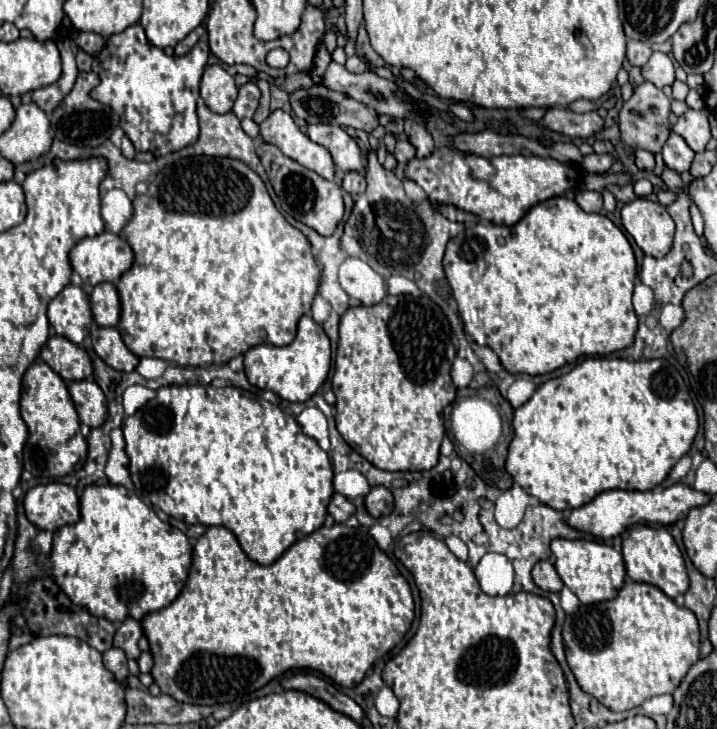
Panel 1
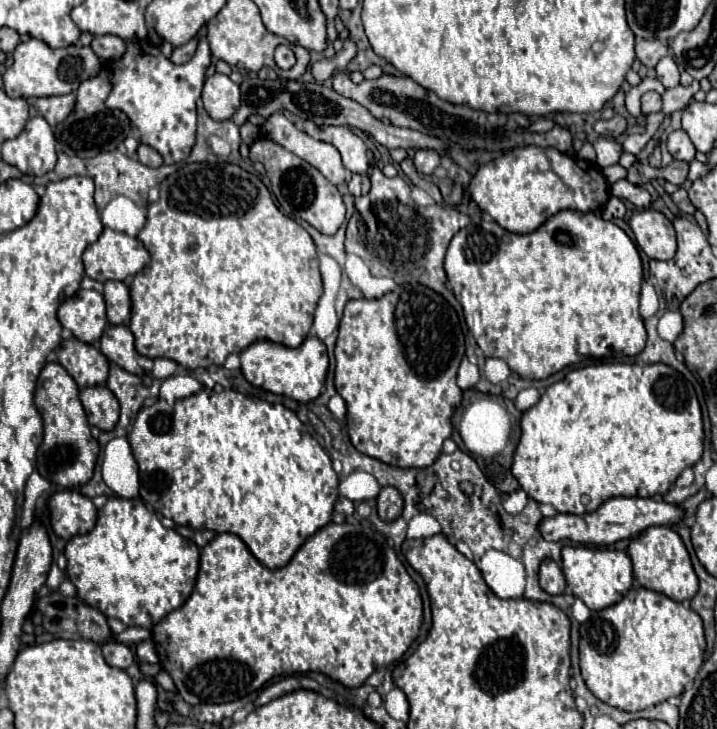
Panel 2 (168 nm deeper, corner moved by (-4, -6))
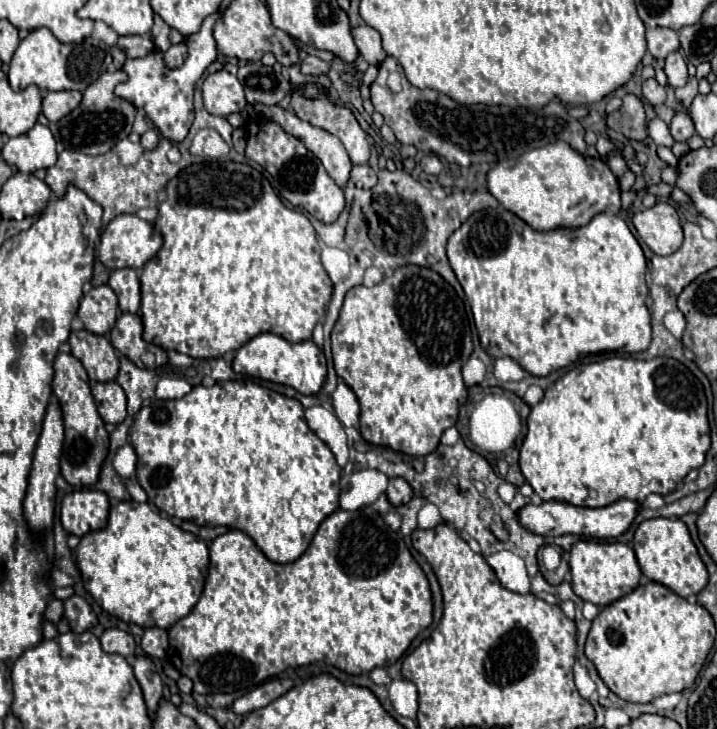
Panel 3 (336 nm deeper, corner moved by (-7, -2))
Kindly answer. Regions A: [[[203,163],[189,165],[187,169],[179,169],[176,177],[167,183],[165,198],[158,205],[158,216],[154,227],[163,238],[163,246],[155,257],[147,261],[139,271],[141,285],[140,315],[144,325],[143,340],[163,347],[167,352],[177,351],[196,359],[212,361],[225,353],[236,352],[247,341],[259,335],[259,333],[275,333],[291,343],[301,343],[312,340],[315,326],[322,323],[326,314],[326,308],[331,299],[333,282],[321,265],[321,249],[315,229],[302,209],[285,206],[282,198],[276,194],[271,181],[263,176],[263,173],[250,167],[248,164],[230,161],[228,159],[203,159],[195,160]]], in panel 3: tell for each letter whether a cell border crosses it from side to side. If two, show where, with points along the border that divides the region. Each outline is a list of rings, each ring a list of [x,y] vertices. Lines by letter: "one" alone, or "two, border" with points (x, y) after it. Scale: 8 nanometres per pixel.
A: one

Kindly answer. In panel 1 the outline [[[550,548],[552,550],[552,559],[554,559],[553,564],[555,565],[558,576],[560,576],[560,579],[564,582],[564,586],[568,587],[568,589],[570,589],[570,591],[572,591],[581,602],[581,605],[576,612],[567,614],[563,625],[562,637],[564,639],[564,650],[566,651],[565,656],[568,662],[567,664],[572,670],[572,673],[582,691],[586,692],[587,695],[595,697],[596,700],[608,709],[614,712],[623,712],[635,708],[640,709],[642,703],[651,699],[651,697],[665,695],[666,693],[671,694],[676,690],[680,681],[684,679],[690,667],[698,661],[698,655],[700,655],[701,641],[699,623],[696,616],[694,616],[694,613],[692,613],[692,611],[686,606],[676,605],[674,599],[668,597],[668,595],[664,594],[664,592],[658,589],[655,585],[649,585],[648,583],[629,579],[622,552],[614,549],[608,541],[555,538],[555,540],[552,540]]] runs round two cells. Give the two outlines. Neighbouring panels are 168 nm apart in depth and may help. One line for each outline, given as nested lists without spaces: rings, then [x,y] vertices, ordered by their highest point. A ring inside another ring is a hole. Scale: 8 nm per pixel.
[[[555,538],[550,548],[558,576],[564,586],[578,597],[581,604],[593,605],[618,596],[628,576],[622,552],[614,549],[608,541]]]
[[[628,577],[614,599],[593,605],[581,604],[576,612],[567,614],[562,637],[567,664],[579,687],[614,712],[640,709],[651,697],[671,694],[700,655],[699,623],[694,613],[686,606],[676,605],[674,599],[655,585]]]

